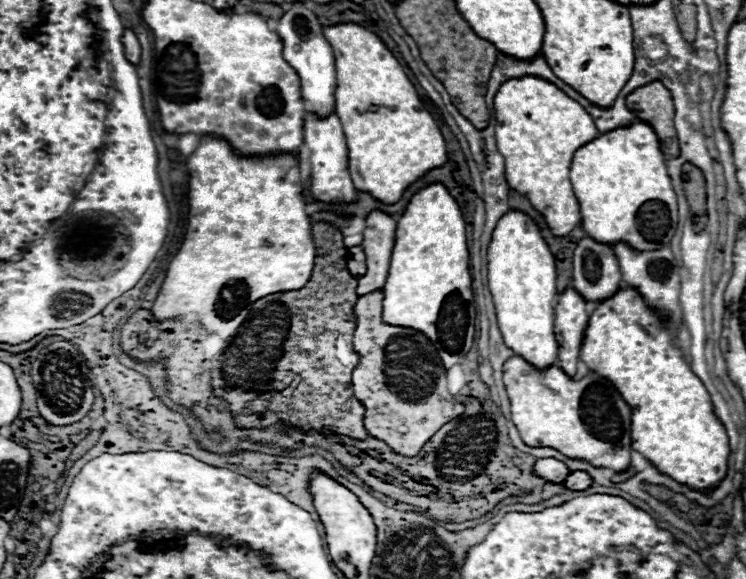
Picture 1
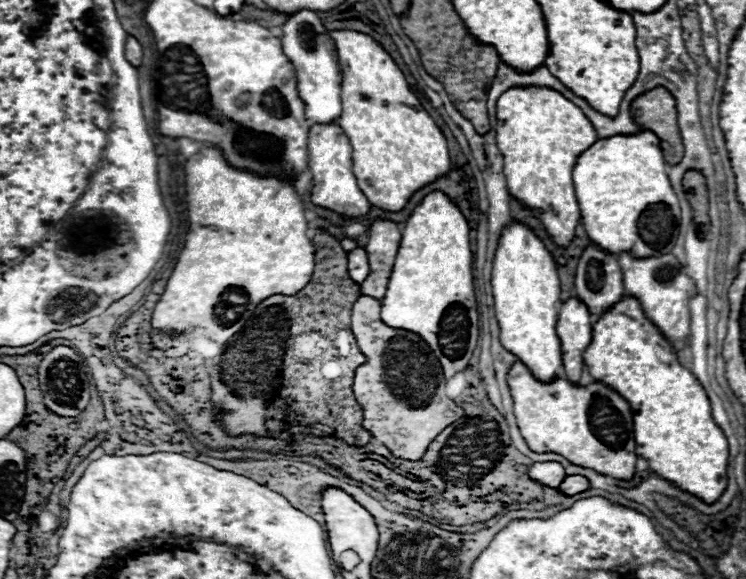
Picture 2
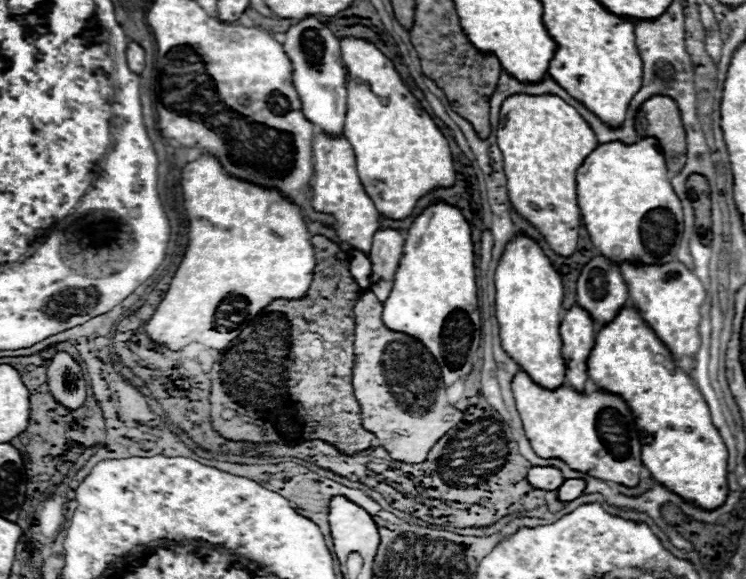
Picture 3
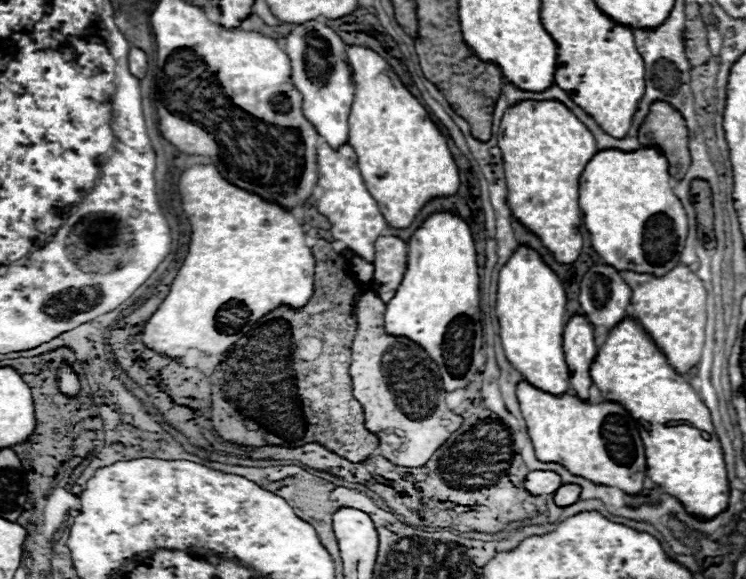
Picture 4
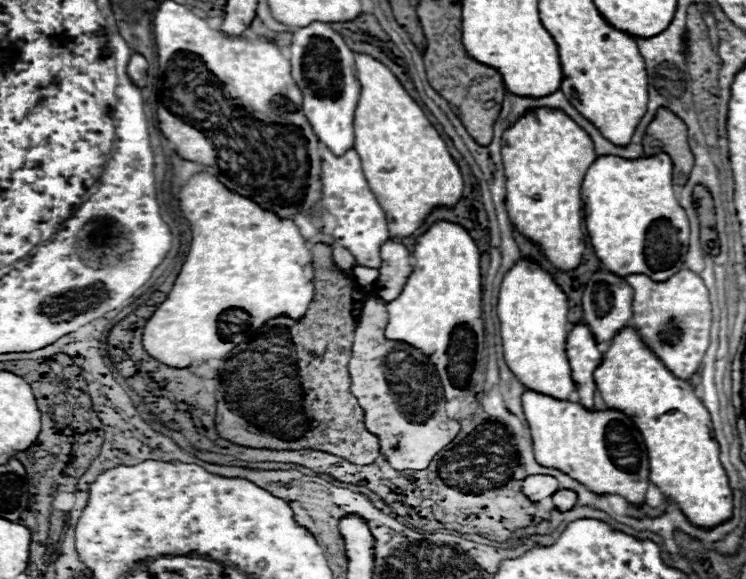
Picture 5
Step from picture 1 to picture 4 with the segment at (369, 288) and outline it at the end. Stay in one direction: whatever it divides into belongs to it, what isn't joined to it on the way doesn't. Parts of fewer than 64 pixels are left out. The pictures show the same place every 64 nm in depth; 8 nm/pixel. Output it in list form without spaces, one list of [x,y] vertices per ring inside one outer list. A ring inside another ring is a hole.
[[[380,236],[376,240],[376,258],[374,258],[374,278],[370,288],[376,292],[376,296],[384,302],[388,302],[404,276],[406,268],[406,256],[408,246],[398,236]]]

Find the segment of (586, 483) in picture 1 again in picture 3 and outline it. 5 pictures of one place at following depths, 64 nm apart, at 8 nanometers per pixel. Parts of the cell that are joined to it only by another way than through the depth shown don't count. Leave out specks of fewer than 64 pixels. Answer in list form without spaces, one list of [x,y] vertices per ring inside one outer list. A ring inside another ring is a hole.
[[[580,478],[564,480],[564,484],[558,488],[558,498],[560,500],[574,500],[584,492],[584,488],[586,488],[586,482]]]

